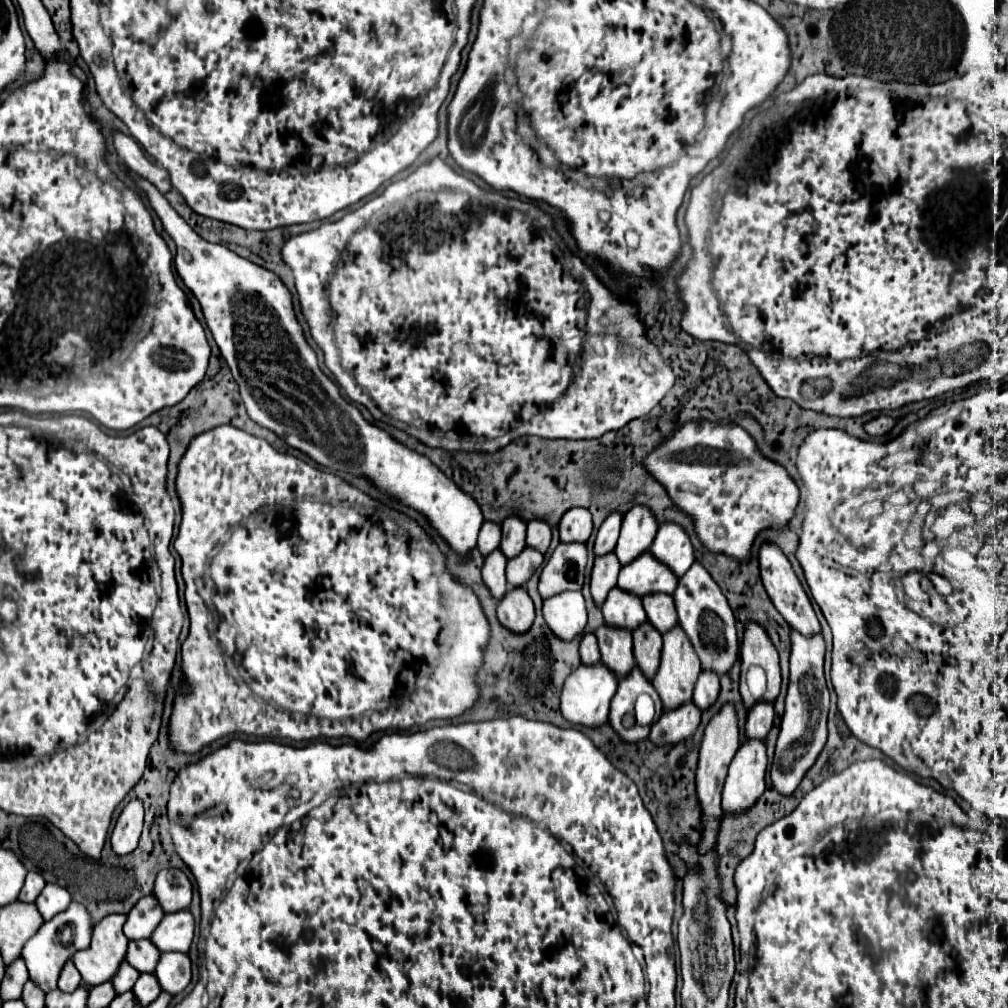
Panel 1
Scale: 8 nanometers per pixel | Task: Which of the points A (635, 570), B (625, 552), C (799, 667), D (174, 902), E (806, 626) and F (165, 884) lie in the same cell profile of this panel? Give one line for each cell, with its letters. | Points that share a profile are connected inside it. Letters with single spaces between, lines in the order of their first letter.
A
B
C
D F
E

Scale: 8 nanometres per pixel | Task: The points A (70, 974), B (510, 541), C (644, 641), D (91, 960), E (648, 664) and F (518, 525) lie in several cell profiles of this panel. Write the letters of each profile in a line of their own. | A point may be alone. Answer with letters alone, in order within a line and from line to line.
A
B F
C E
D

